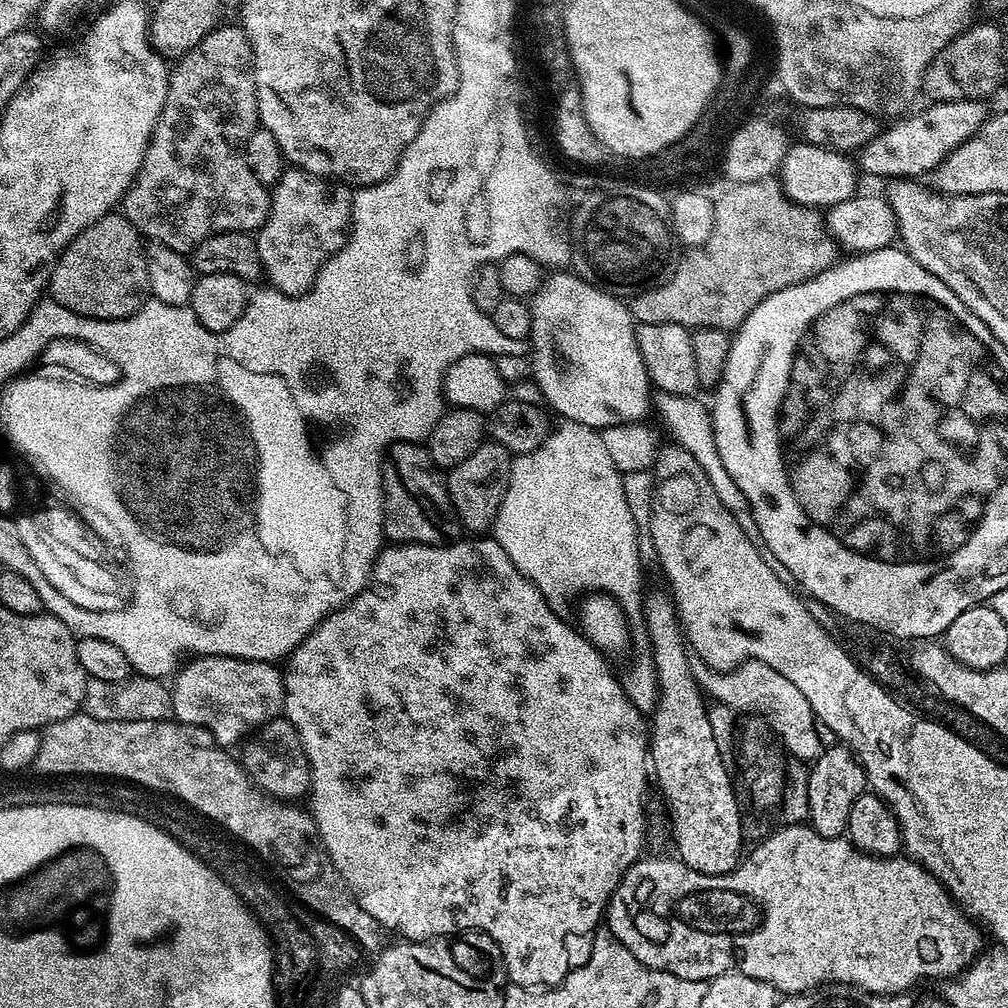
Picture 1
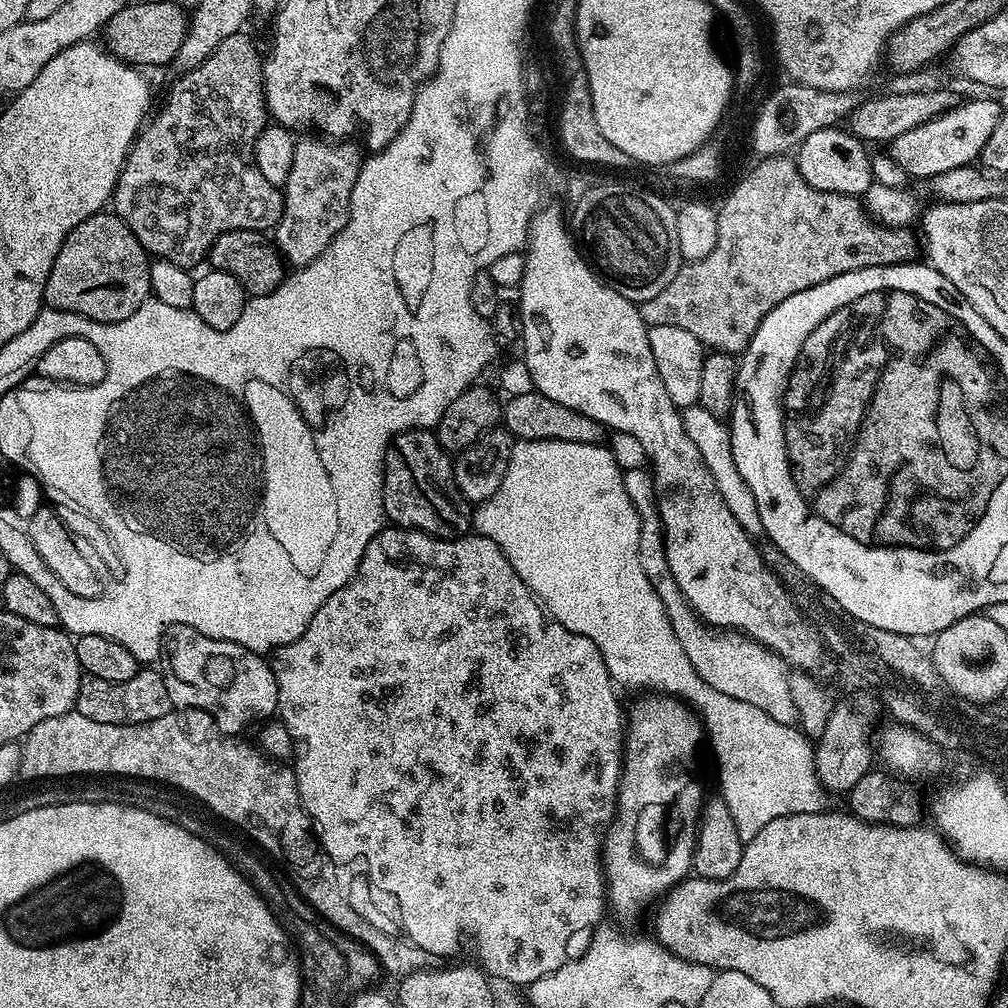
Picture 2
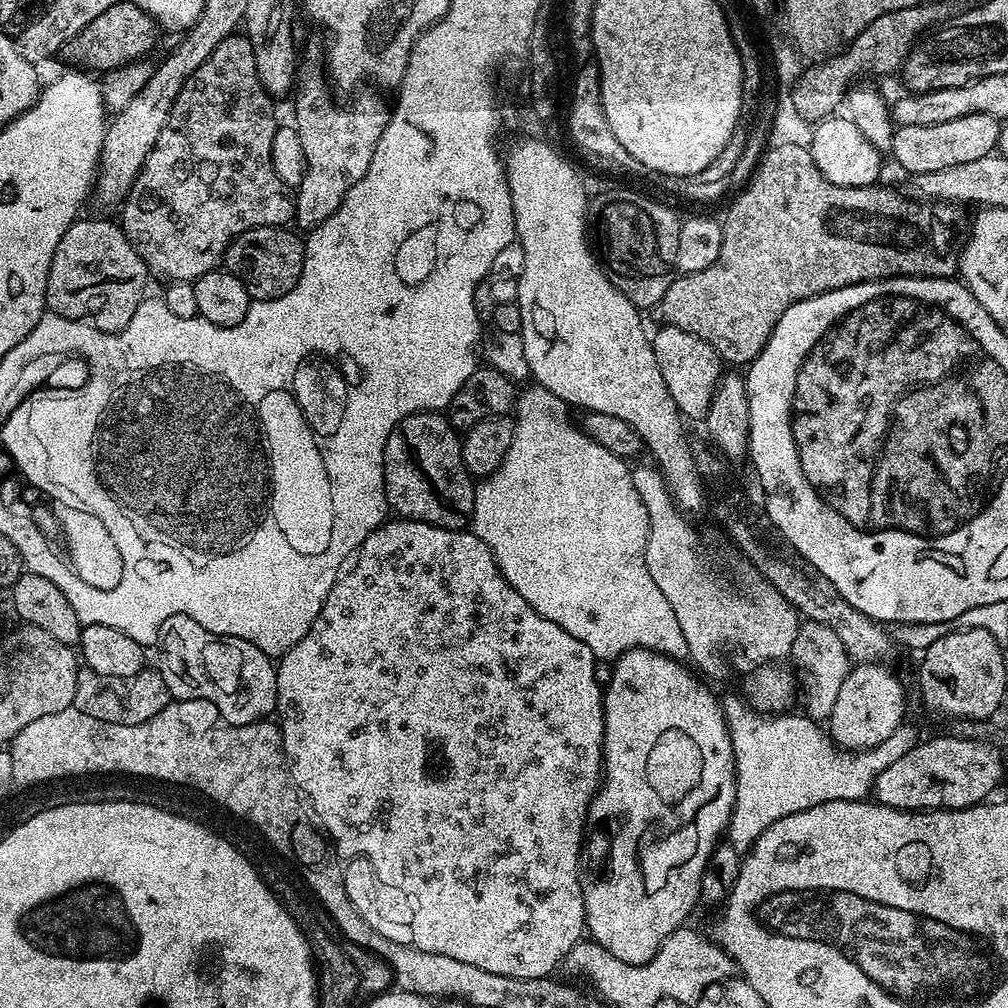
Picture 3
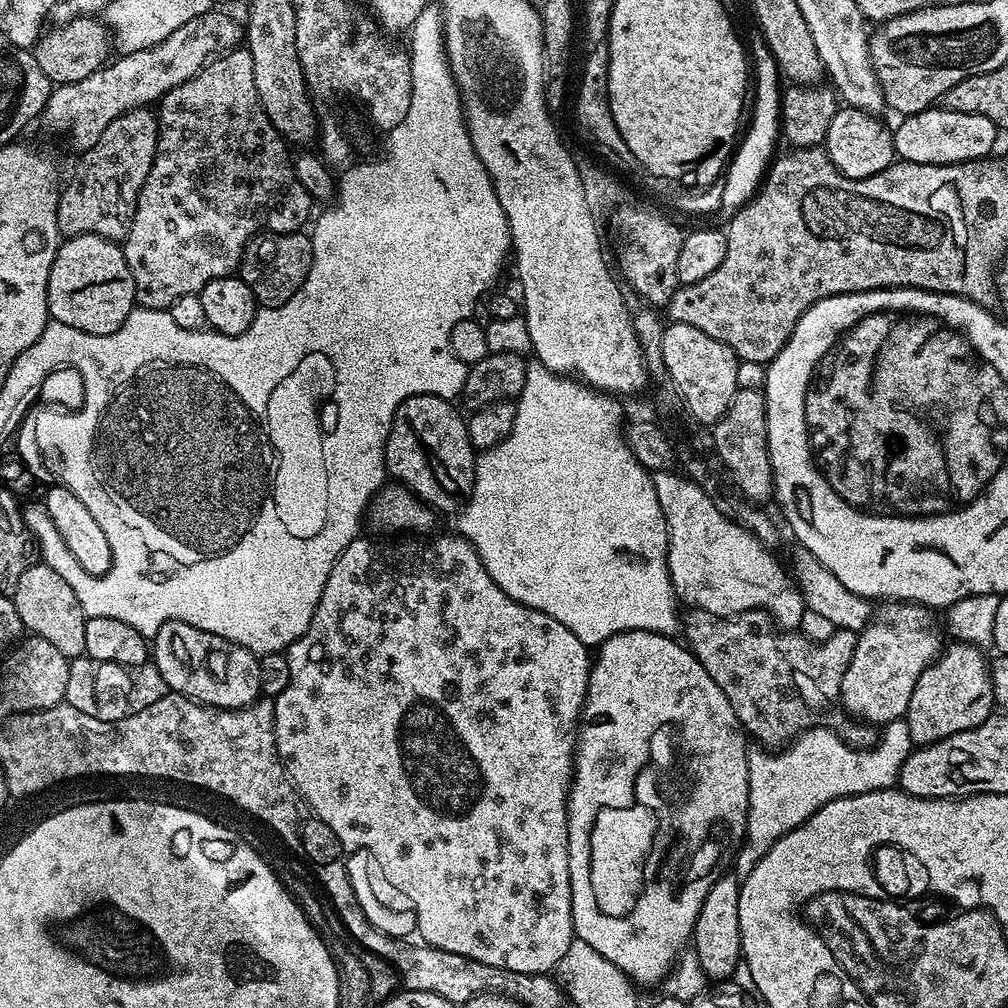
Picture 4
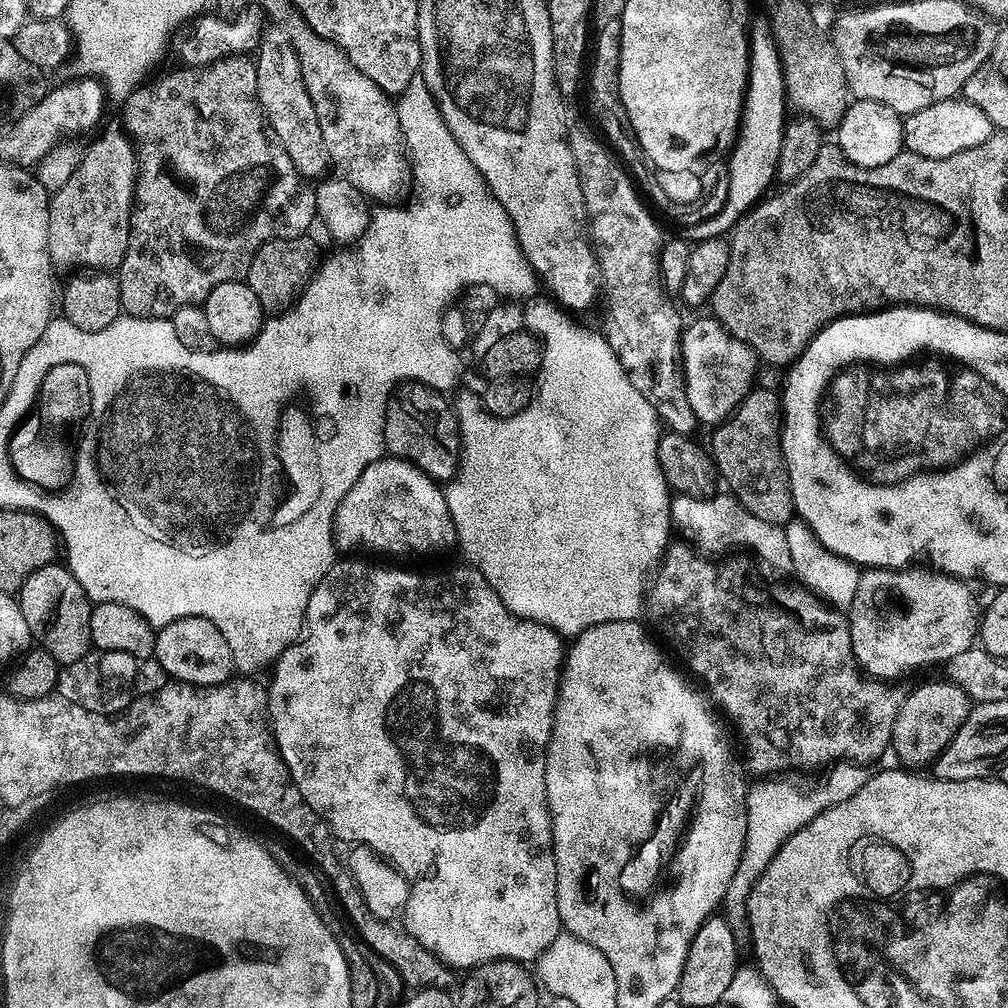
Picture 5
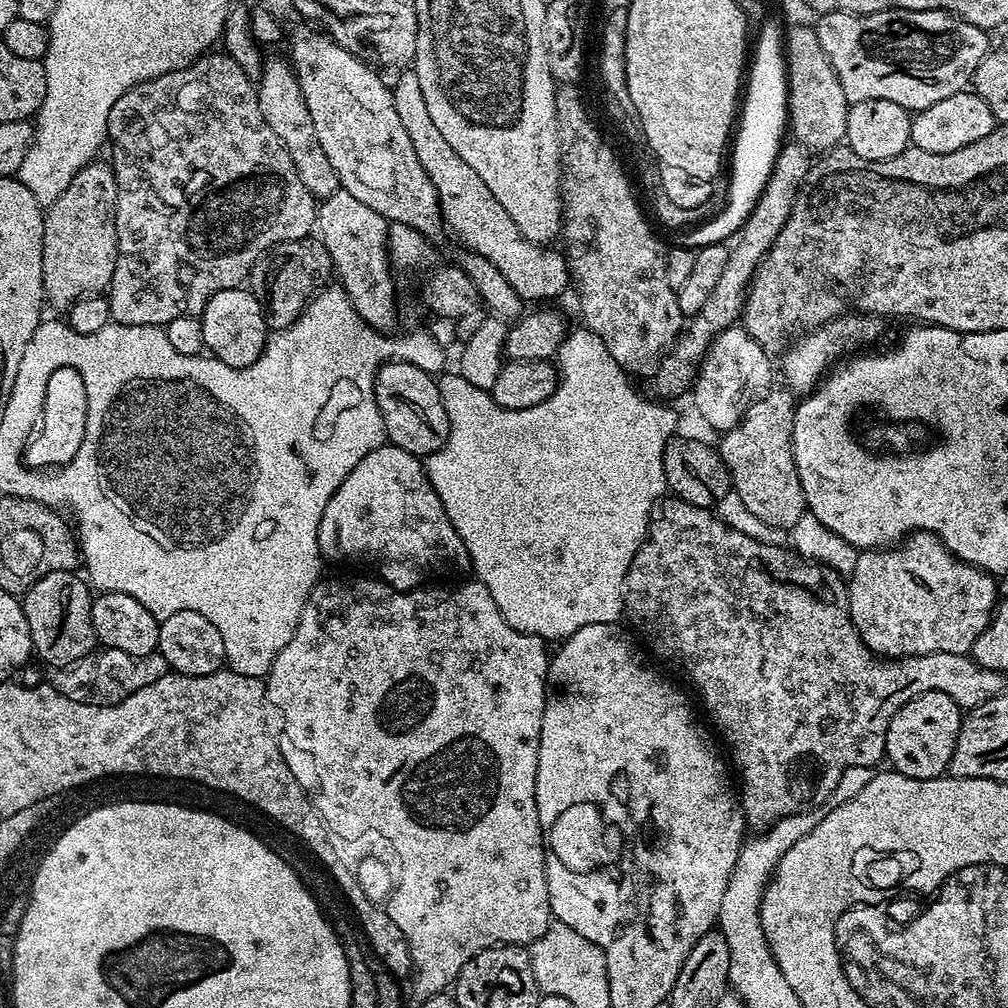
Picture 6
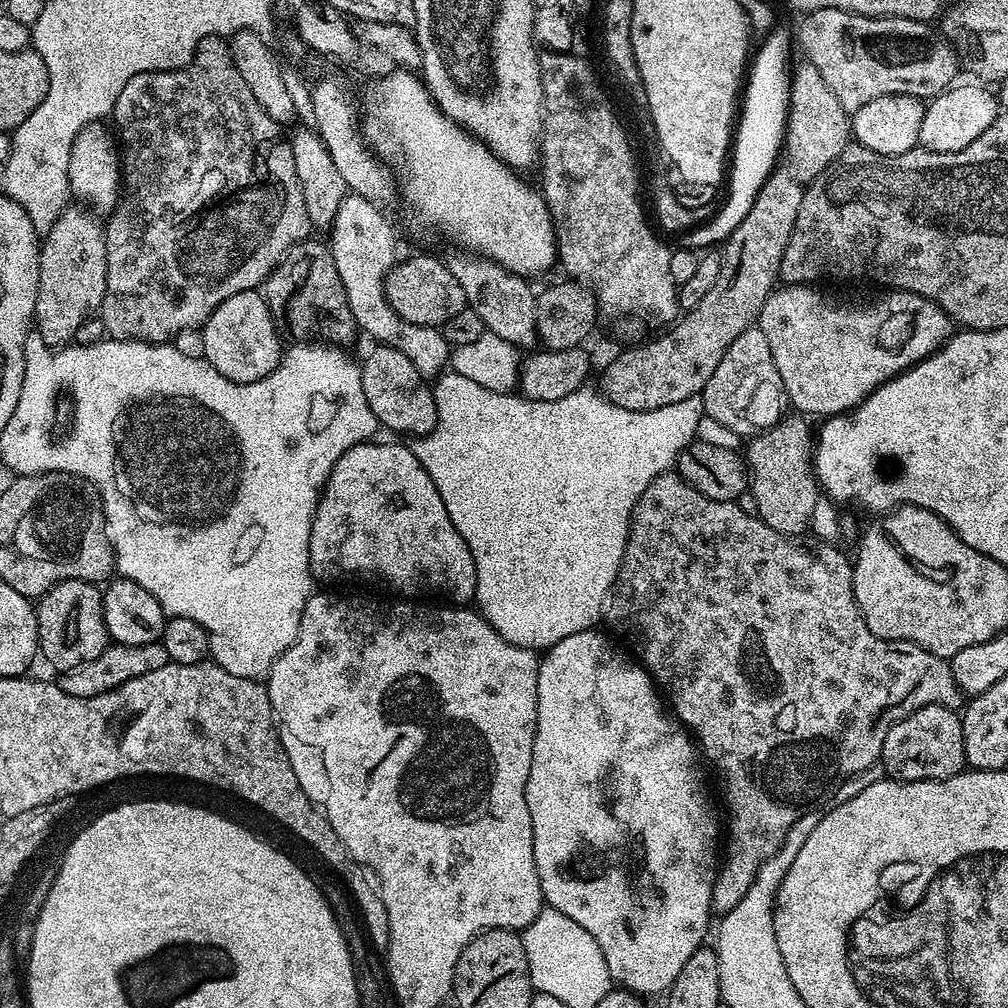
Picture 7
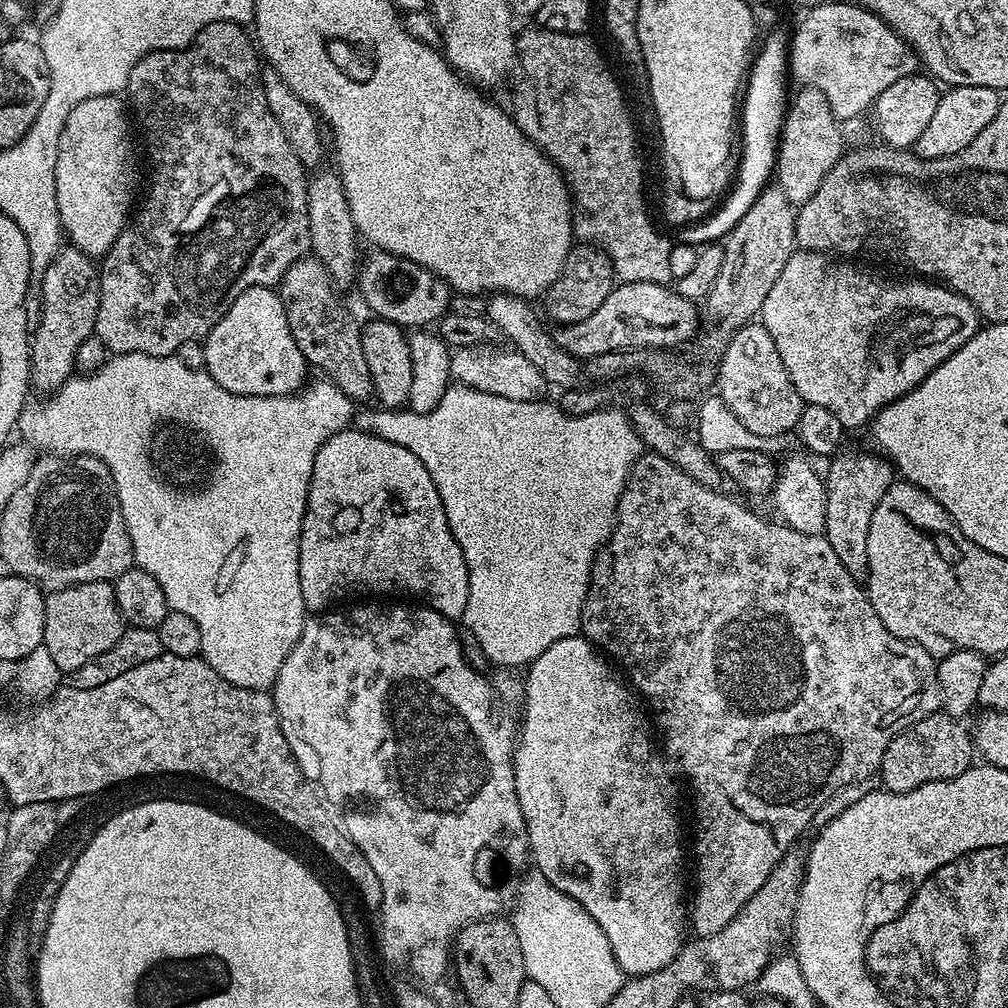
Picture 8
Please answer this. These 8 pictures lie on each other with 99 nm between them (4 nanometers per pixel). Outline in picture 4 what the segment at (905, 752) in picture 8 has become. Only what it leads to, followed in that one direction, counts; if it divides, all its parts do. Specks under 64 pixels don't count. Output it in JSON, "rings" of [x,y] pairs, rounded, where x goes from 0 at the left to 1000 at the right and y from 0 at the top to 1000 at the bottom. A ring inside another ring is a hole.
{"rings":[[[944,637],[934,646],[927,658],[911,673],[907,681],[907,688],[903,688],[903,700],[901,701],[900,715],[903,720],[903,732],[906,739],[916,740],[926,738],[935,732],[942,732],[951,726],[957,726],[963,722],[969,722],[974,716],[978,716],[985,709],[988,693],[984,684],[984,669],[981,656],[976,656],[977,648],[964,639]]]}

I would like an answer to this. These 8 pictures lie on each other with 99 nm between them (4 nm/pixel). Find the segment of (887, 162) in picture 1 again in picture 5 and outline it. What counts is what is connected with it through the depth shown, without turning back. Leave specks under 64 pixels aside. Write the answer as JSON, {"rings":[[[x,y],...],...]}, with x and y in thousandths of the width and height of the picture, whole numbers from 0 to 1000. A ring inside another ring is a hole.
{"rings":[[[955,97],[927,101],[896,116],[896,120],[897,147],[919,157],[942,157],[942,153],[974,145],[974,141],[978,141],[978,137],[982,137],[986,130],[982,117],[978,117],[978,113],[970,109],[970,105]]]}

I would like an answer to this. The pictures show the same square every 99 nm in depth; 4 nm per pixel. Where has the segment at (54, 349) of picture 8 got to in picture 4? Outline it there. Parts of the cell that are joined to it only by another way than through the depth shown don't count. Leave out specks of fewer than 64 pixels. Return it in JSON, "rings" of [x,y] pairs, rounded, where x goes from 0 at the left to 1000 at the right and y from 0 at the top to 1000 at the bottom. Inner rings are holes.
{"rings":[[[147,105],[131,107],[105,125],[101,137],[78,156],[75,172],[63,184],[58,202],[61,235],[99,233],[122,239],[131,223],[137,192],[151,168],[158,136],[159,120]]]}

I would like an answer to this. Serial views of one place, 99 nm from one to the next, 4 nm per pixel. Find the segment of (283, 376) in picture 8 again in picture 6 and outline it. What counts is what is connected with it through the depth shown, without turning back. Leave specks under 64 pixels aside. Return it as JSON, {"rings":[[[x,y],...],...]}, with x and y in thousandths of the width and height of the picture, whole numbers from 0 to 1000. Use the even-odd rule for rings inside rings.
{"rings":[[[242,284],[212,292],[212,296],[204,300],[198,313],[198,322],[203,346],[229,365],[243,365],[251,361],[260,351],[262,338],[268,329],[262,319],[262,303]]]}

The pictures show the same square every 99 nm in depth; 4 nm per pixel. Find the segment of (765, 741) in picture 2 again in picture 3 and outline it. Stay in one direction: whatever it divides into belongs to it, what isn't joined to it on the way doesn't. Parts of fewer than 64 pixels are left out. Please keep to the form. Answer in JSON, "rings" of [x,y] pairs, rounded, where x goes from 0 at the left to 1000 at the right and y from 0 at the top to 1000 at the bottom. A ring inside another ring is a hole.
{"rings":[[[527,383],[515,390],[510,402],[510,416],[512,418],[512,430],[506,438],[506,446],[502,450],[500,457],[485,472],[479,473],[472,480],[472,493],[470,494],[470,506],[466,517],[466,526],[472,533],[478,534],[482,538],[491,554],[492,561],[495,562],[496,568],[504,577],[518,589],[524,600],[544,616],[551,620],[558,621],[563,629],[573,633],[584,641],[587,648],[594,656],[610,656],[619,647],[624,647],[631,643],[648,643],[650,647],[656,647],[666,651],[668,655],[678,656],[683,650],[681,633],[677,633],[677,624],[674,623],[673,613],[670,612],[665,597],[658,592],[657,585],[654,584],[641,564],[641,538],[643,537],[643,511],[641,502],[637,502],[637,494],[633,494],[633,486],[629,486],[627,477],[627,464],[618,456],[614,456],[601,442],[593,442],[579,430],[578,424],[569,422],[563,418],[564,402],[556,397],[546,387],[535,383]],[[719,689],[714,695],[714,703],[718,705],[730,757],[730,791],[726,801],[726,814],[720,822],[720,833],[735,847],[742,846],[746,837],[756,827],[756,823],[768,819],[772,812],[804,804],[815,796],[855,794],[864,791],[871,768],[875,768],[879,760],[891,756],[895,748],[907,744],[907,740],[911,737],[911,729],[909,730],[908,724],[904,722],[904,717],[898,716],[891,719],[887,728],[883,728],[883,732],[879,732],[879,736],[875,736],[870,742],[860,742],[857,746],[834,744],[825,735],[824,729],[819,728],[818,723],[802,709],[751,706],[741,693],[731,690]]]}

